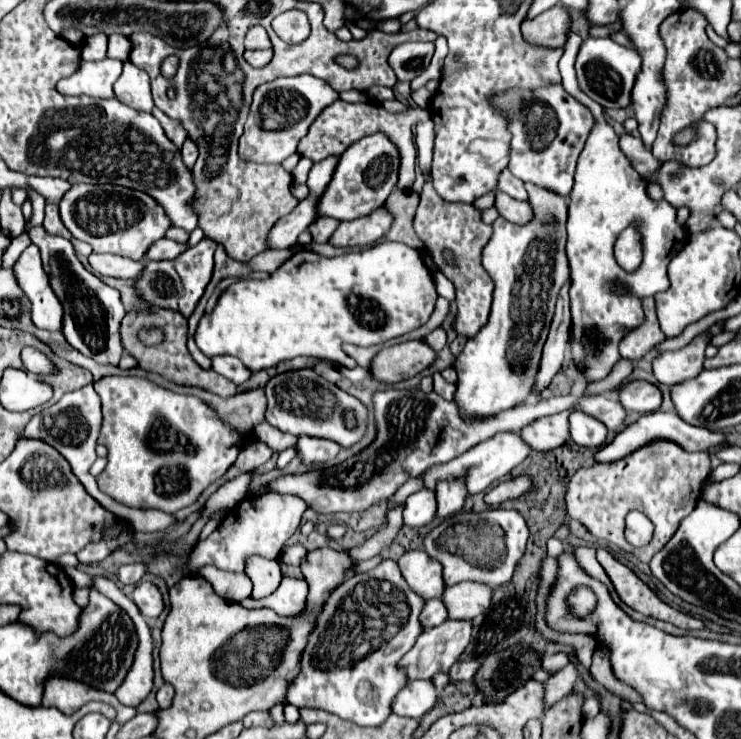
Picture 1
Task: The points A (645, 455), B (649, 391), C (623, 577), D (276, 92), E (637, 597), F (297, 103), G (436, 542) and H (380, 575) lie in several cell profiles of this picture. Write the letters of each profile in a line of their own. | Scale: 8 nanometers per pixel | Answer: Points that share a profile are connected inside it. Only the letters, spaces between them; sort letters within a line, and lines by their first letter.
A
B
C E
D F
G
H

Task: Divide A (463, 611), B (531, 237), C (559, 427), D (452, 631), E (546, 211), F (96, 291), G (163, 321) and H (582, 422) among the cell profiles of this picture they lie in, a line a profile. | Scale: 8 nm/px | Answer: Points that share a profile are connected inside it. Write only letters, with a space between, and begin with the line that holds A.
A
B E
C
D
F
G
H

